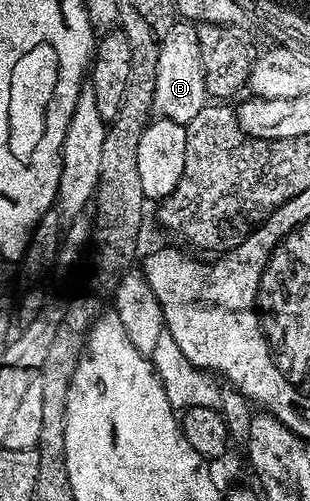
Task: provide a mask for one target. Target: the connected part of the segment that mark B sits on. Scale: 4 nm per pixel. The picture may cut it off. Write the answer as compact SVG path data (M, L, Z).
M176 21L172 29L162 42L160 49L160 61L156 61L156 93L154 94L154 111L161 118L171 119L173 123L183 125L192 121L196 113L200 113L202 107L207 106L208 96L206 94L206 82L204 81L204 69L202 68L202 58L200 57L200 45L198 44L198 28L189 21Z

